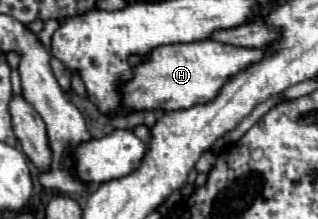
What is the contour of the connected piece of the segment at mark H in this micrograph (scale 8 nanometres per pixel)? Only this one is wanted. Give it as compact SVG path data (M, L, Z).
M217 40L195 42L187 46L161 46L151 52L147 62L135 66L135 78L123 86L123 106L131 110L185 110L195 104L211 102L229 78L261 62L269 54L267 48L243 48Z

